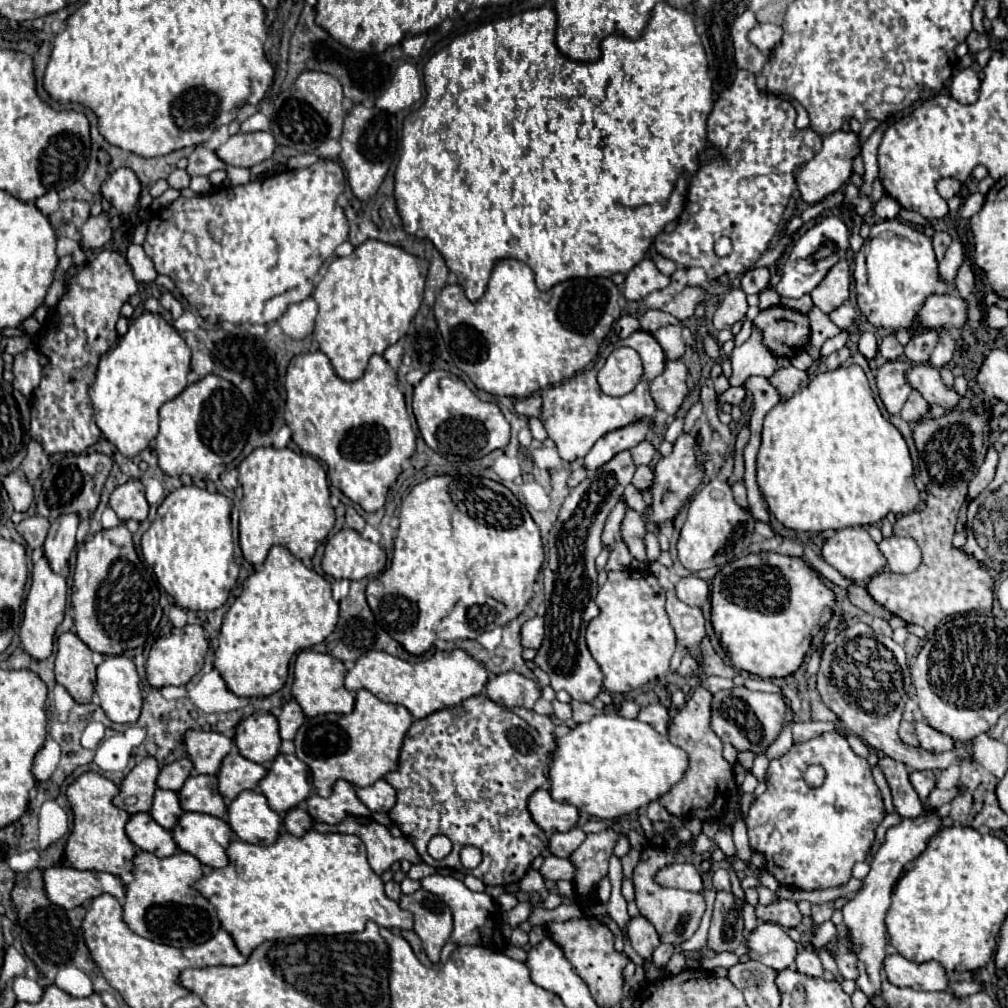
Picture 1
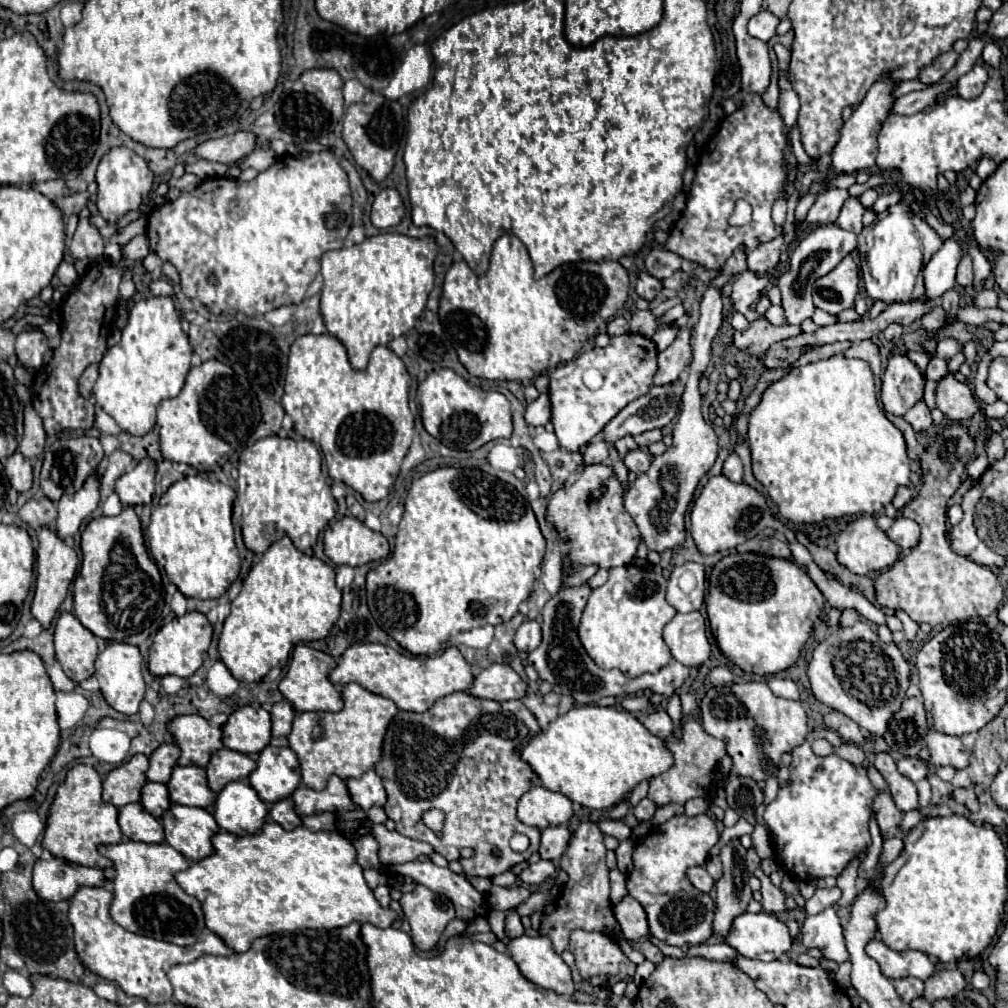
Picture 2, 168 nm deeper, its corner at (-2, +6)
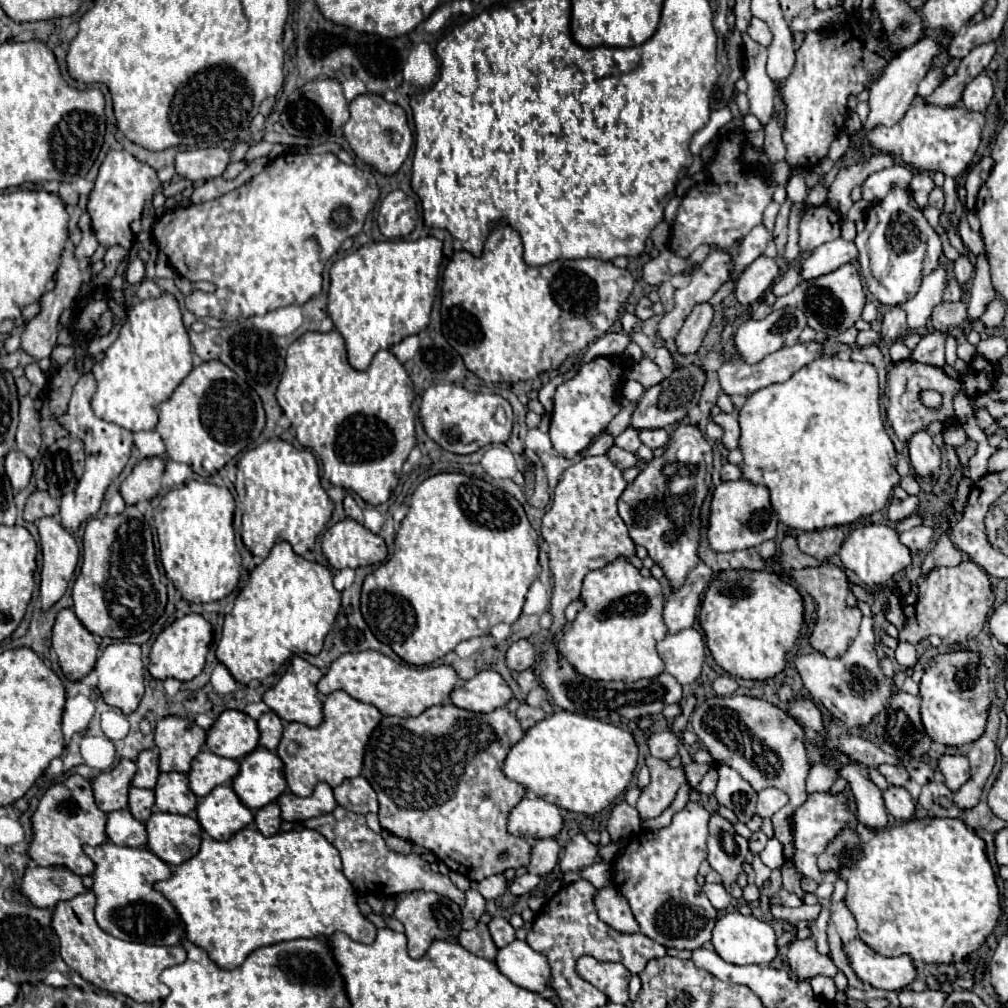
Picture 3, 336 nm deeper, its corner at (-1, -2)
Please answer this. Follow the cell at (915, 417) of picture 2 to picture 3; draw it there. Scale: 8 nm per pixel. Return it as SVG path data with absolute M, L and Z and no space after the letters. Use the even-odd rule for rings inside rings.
M925 430L917 432L907 442L907 448L915 474L925 480L937 480L941 466L941 450L933 444L933 438Z

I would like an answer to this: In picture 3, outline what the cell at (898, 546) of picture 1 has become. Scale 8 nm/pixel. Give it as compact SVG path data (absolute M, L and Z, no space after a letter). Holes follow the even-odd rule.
M921 524L921 526L915 526L915 528L907 530L907 532L901 532L899 538L911 552L919 552L919 550L925 550L925 548L931 546L933 534L935 534L935 530L931 526Z

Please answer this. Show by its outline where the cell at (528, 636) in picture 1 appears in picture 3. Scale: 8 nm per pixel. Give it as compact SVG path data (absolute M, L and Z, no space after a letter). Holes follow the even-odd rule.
M517 640L509 646L505 654L505 664L513 672L529 670L535 664L535 648L529 640Z

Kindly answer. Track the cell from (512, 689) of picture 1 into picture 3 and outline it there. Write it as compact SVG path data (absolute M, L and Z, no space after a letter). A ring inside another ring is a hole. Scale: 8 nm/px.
M495 670L475 674L467 682L459 682L449 694L449 702L471 712L491 712L511 700L511 690Z

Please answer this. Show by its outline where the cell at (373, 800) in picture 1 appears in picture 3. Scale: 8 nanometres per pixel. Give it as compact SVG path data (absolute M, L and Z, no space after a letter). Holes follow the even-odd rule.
M363 776L343 780L343 784L333 788L333 794L337 804L345 810L351 810L355 814L377 812L377 794Z

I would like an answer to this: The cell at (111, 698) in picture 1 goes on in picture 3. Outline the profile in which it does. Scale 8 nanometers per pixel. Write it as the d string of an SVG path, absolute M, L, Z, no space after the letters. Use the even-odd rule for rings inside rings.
M115 642L109 644L103 654L99 656L97 664L95 664L97 676L99 676L99 684L97 688L101 690L103 700L113 706L119 708L123 714L131 714L141 698L143 698L143 660L141 660L141 648L137 644L127 644L127 642Z

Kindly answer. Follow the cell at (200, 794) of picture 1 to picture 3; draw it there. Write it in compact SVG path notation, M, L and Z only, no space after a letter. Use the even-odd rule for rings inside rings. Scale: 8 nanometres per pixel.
M161 772L157 778L155 806L161 812L171 814L193 814L197 798L187 786L187 776L181 772Z

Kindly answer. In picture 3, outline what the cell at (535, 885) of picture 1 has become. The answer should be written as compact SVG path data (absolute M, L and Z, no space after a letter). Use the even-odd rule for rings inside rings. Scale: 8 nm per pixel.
M513 940L505 948L497 950L495 964L501 974L505 974L513 984L539 992L549 986L549 964L547 958L535 952L527 942Z

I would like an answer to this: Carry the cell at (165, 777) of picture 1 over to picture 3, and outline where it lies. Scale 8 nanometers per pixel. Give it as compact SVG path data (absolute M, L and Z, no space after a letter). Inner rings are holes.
M157 748L139 752L135 764L137 764L137 772L135 772L131 784L137 788L153 788L157 782L157 776L159 776L159 752L157 752Z

